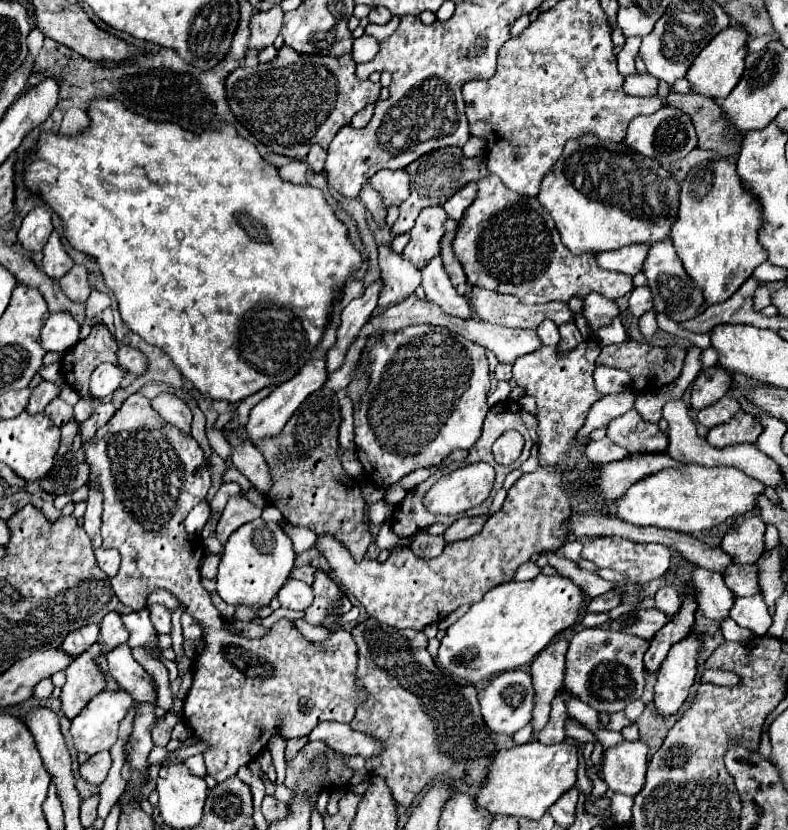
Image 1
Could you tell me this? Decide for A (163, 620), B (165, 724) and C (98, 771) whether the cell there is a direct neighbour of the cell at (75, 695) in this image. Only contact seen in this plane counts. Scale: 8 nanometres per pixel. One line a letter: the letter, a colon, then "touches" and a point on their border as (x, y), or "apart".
A: apart
B: apart
C: apart

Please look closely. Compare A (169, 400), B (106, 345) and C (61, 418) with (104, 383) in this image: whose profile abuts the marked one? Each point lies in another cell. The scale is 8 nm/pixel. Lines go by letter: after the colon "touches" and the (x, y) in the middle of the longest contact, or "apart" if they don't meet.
A: apart
B: touches (92, 372)
C: apart

